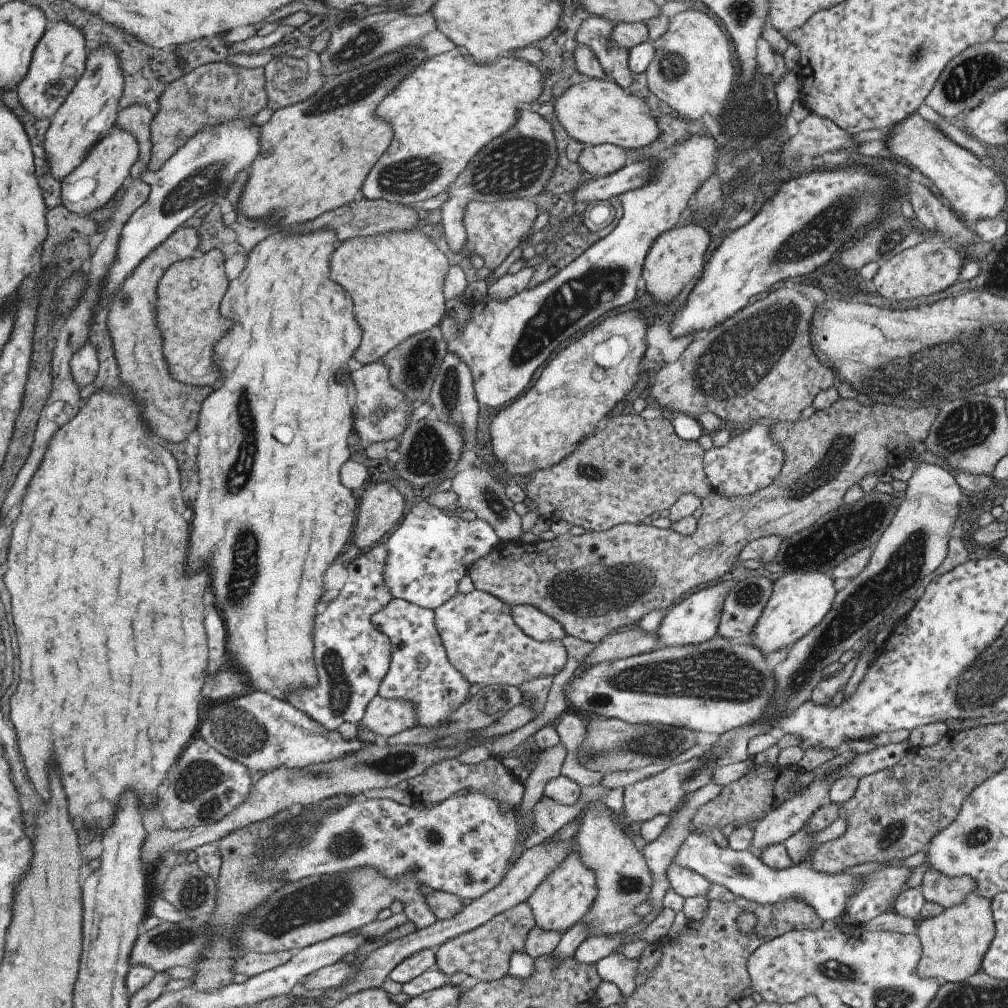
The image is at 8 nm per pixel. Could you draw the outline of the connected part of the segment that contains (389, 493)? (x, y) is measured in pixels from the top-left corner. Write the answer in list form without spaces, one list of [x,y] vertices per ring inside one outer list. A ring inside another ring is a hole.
[[[388,482],[373,484],[365,490],[358,506],[354,542],[368,551],[388,534],[402,518],[406,502],[401,492]]]

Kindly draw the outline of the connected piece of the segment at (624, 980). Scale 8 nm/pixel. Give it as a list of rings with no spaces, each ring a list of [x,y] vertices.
[[[613,952],[595,964],[600,978],[616,984],[620,988],[622,996],[626,996],[628,999],[636,988],[634,976],[636,976],[636,968],[638,968],[638,959],[628,960],[622,952]]]

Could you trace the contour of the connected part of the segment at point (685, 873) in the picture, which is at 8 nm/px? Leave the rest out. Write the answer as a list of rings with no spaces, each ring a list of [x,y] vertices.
[[[670,863],[666,878],[668,878],[674,892],[685,899],[707,898],[706,894],[710,889],[711,882],[707,878],[700,876],[700,874],[688,870],[688,868],[682,868],[678,864]]]

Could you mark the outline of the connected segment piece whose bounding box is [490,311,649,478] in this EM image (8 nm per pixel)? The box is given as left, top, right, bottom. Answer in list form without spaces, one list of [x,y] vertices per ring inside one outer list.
[[[626,311],[606,318],[578,341],[562,348],[544,366],[534,386],[492,420],[492,452],[508,475],[528,478],[536,470],[560,464],[580,442],[594,436],[608,413],[638,381],[640,361],[648,348],[646,312]]]

